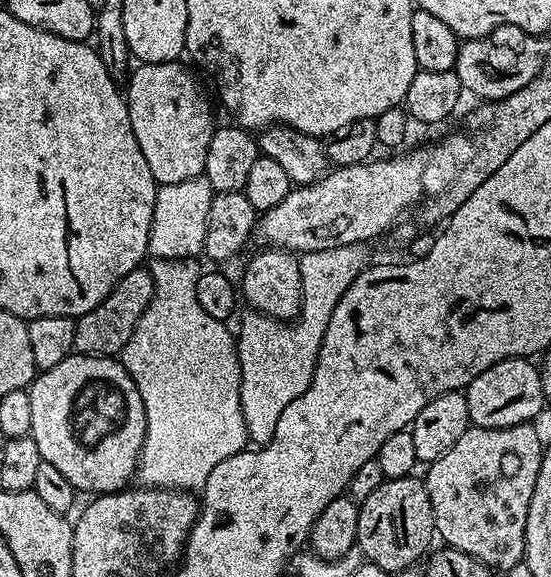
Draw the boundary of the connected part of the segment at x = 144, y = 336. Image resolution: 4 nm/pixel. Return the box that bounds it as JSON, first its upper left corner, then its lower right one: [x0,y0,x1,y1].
[121,258,249,492]

